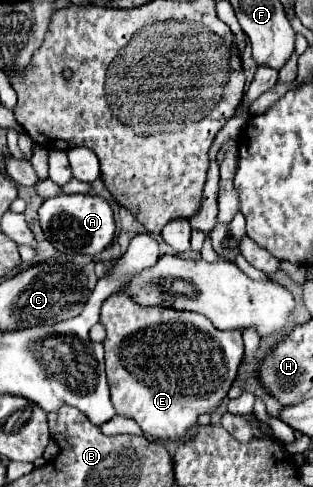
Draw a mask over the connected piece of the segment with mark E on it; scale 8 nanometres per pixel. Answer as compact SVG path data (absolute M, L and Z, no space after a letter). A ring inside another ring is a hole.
M125 293L111 295L101 309L101 323L107 329L105 361L107 381L111 387L111 401L117 413L123 413L139 423L145 437L151 439L183 439L197 427L197 417L211 413L221 405L231 389L237 367L243 357L241 331L219 331L215 325L191 311L175 311L165 307L145 309L131 301Z

